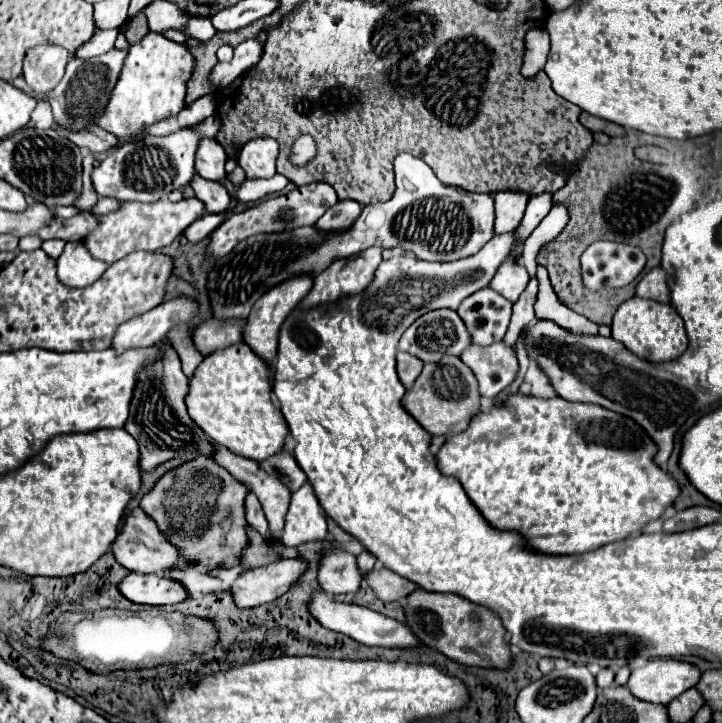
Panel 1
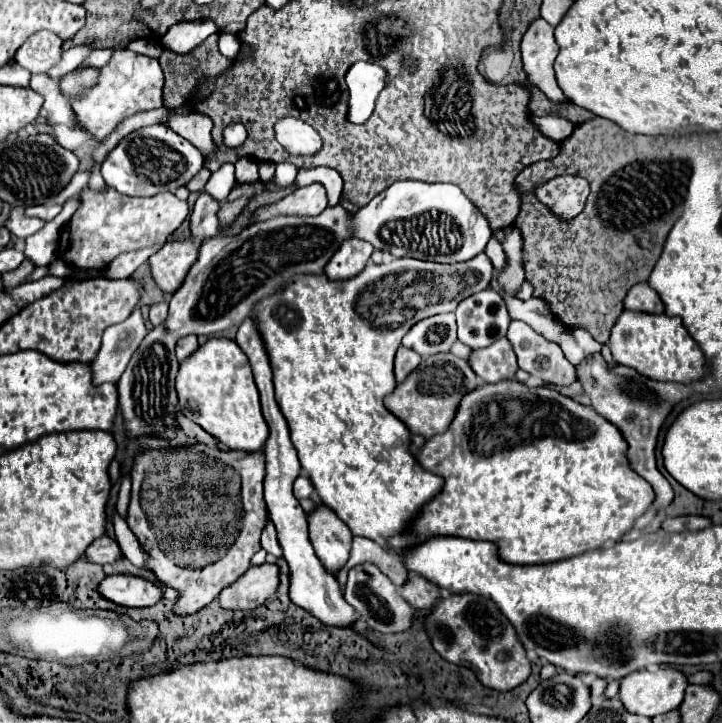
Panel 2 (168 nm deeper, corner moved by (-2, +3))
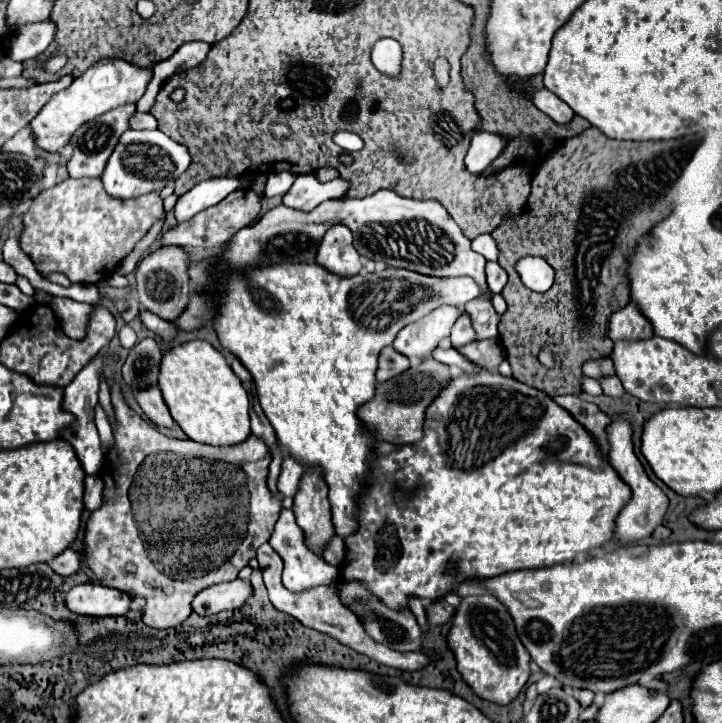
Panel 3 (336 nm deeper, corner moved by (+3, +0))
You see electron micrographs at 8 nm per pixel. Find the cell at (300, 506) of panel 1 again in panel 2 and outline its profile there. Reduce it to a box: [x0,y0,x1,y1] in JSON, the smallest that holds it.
[293,471,313,499]

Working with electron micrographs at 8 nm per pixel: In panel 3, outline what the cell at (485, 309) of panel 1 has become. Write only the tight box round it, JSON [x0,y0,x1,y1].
[450,312,476,348]

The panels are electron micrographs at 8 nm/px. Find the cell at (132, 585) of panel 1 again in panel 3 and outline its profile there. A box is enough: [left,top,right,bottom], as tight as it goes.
[66,582,132,616]

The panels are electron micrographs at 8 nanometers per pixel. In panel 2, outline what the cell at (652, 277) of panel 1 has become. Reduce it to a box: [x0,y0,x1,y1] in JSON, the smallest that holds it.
[623,283,665,313]

